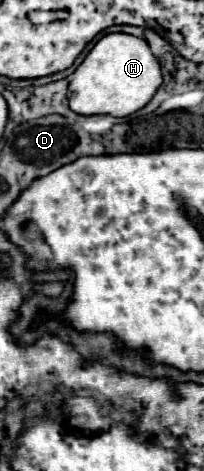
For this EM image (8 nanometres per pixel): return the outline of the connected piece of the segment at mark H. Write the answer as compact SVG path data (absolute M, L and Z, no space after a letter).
M106 34L70 76L68 102L70 110L82 116L130 116L150 102L160 84L160 64L142 38L130 34Z

